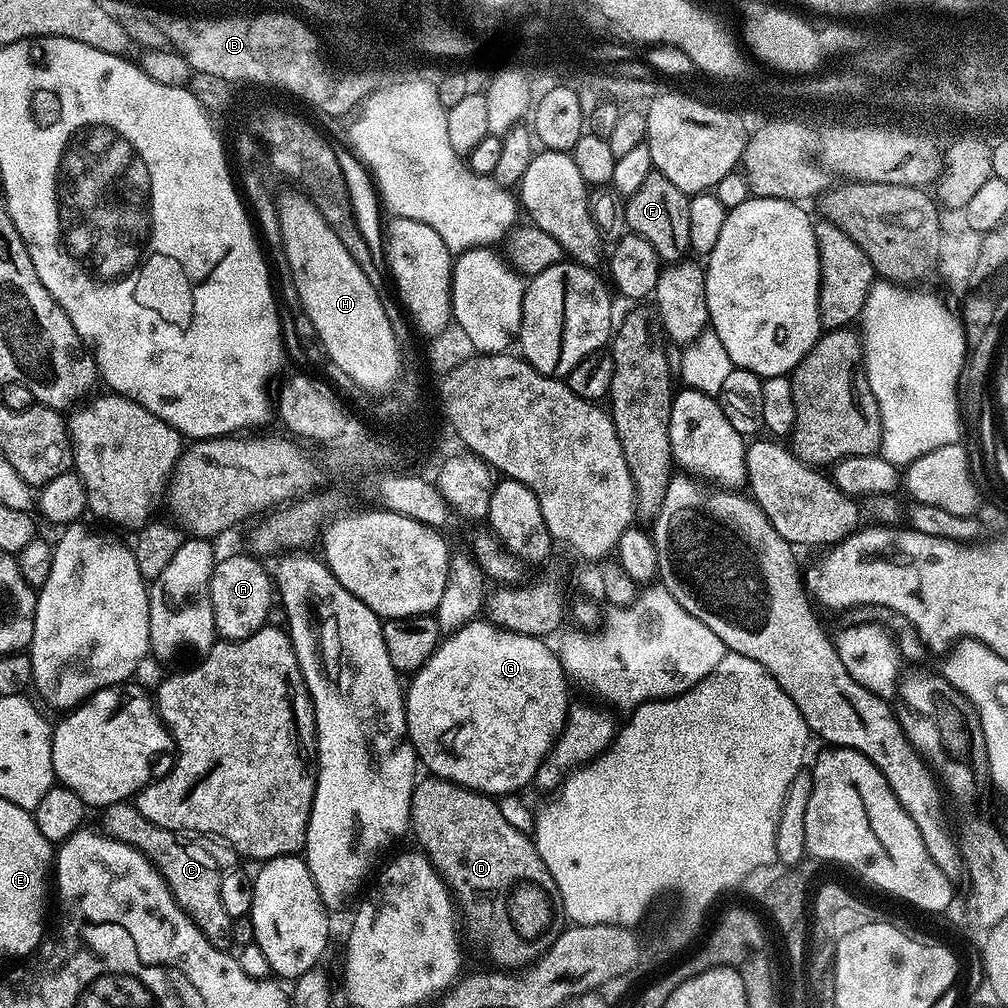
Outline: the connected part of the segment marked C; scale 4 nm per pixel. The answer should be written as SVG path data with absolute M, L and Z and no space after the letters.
M135 803L110 804L103 809L99 827L103 835L111 836L113 840L121 840L131 848L137 848L160 872L160 877L176 899L176 904L202 930L204 937L210 943L224 946L229 943L232 935L232 920L222 910L222 894L218 890L222 886L224 868L218 857L212 853L212 848L203 839L192 834L171 832L162 826L154 826L136 809Z

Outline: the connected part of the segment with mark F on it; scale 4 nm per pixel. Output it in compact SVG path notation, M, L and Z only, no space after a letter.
M652 170L638 190L625 201L627 229L646 238L654 246L661 261L679 261L689 249L689 199L689 195L678 189L678 186L674 186L665 175Z

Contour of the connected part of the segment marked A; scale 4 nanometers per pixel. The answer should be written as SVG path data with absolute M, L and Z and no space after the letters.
M255 555L228 556L217 559L212 577L210 578L210 598L214 610L214 622L217 633L225 640L245 640L250 638L259 628L268 624L268 615L274 605L274 580L270 572L263 568L261 561Z

